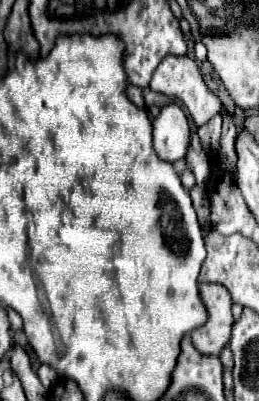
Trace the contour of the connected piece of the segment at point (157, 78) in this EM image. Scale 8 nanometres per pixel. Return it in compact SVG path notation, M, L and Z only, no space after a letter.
M166 56L158 64L158 68L154 70L152 80L150 80L150 88L156 90L156 92L160 92L160 94L166 94L166 96L172 96L176 100L182 100L182 104L188 108L192 120L198 126L206 124L206 120L210 120L222 108L222 102L218 98L214 98L214 94L206 88L196 60L192 60L188 56Z

